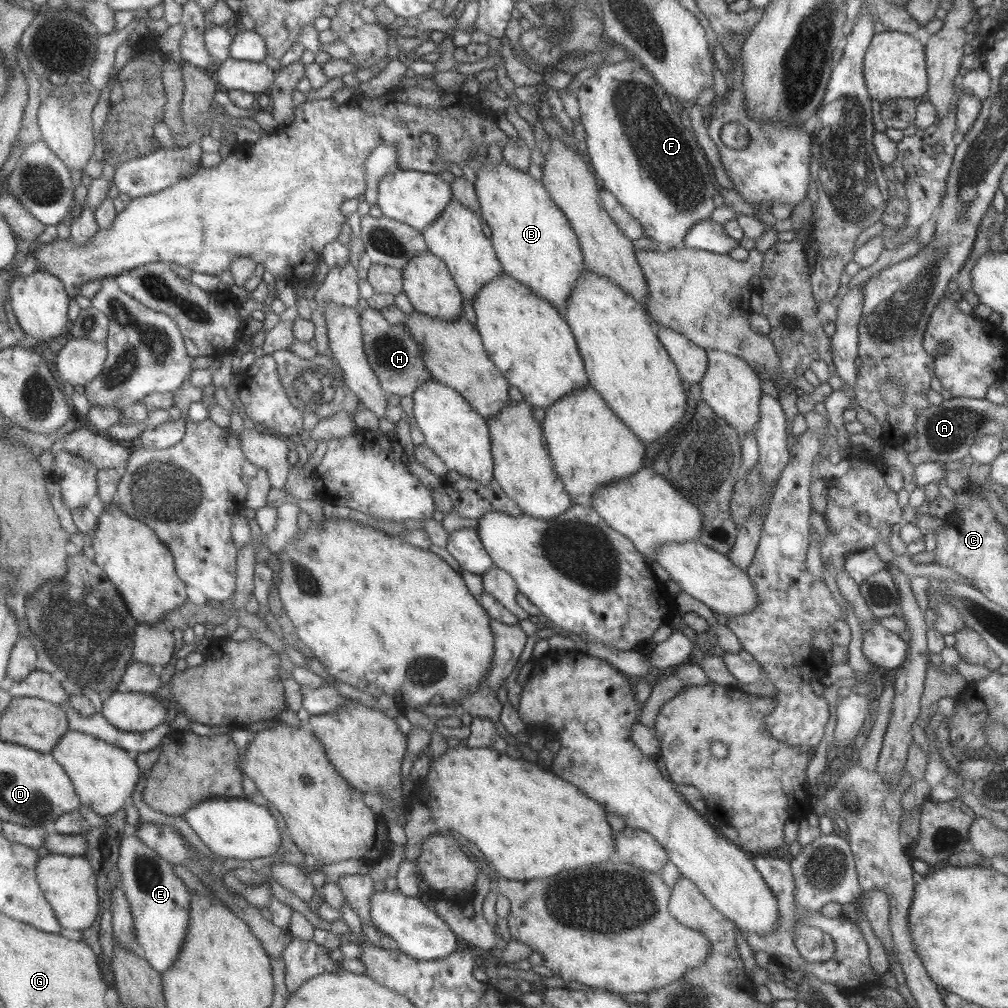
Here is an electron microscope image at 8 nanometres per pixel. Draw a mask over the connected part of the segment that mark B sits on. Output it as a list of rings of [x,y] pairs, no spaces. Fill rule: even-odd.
[[[484,153],[481,156],[480,169],[474,172],[474,191],[480,218],[485,220],[485,224],[491,229],[490,241],[502,271],[518,280],[524,287],[530,288],[537,296],[543,297],[561,312],[572,284],[585,268],[575,232],[565,215],[551,200],[541,180],[531,177],[526,171],[509,166],[505,161],[491,163],[487,161]]]

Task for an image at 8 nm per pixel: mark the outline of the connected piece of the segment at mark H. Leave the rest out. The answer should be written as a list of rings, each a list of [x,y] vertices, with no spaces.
[[[365,307],[359,313],[362,341],[368,363],[378,376],[380,387],[387,394],[397,396],[412,396],[412,392],[423,381],[432,378],[431,373],[425,368],[420,355],[420,345],[412,339],[402,322],[389,324],[379,311]]]

